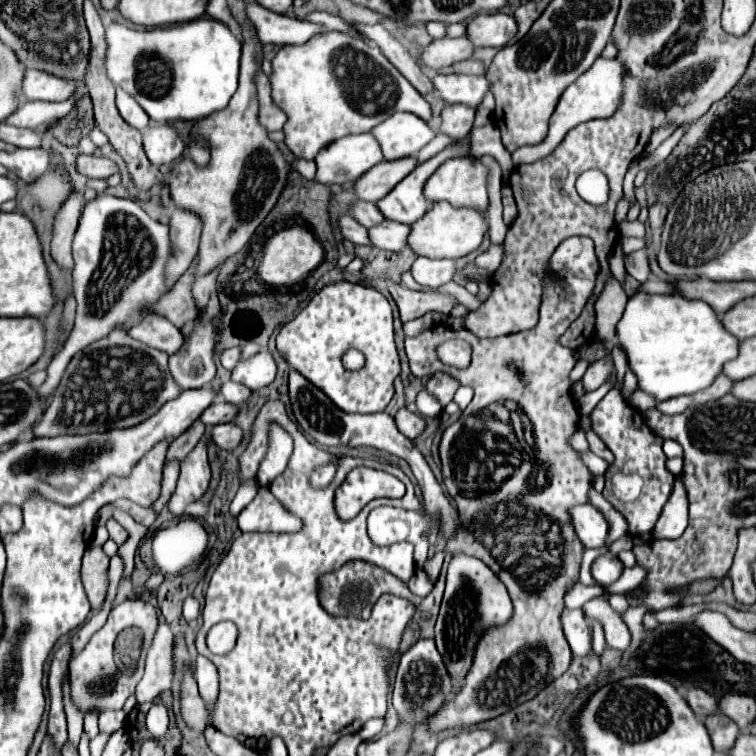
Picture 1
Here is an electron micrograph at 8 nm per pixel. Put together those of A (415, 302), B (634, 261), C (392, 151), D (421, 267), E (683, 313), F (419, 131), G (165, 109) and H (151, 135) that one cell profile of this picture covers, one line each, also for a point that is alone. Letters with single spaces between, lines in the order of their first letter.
A
B
C F
D
E
G
H

